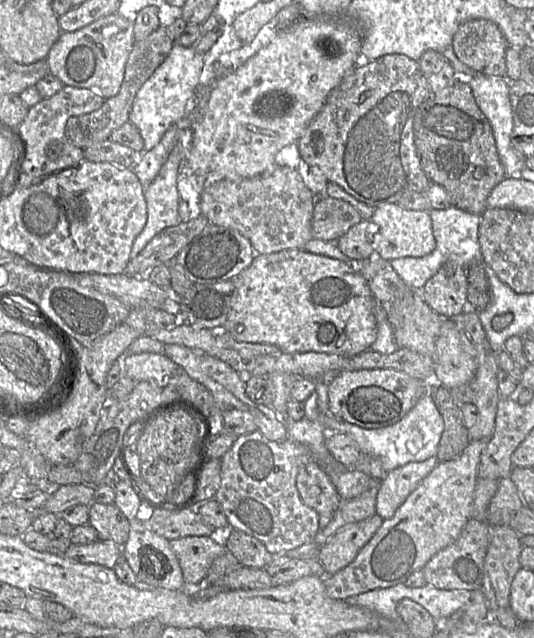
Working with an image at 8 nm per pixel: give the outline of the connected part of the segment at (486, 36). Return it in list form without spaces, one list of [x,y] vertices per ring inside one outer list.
[[[486,19],[462,23],[452,40],[457,58],[486,76],[506,76],[507,47],[508,43],[498,25]]]

